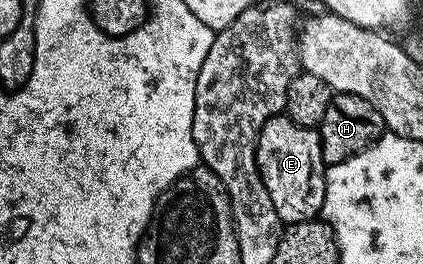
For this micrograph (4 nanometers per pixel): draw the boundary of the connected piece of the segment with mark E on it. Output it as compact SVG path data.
M284 113L271 117L265 122L257 142L257 168L261 174L263 185L267 185L267 194L271 196L271 205L275 205L275 213L279 213L282 224L307 221L321 215L321 206L325 196L326 166L323 161L320 130L295 125L295 121L291 121L289 116Z

